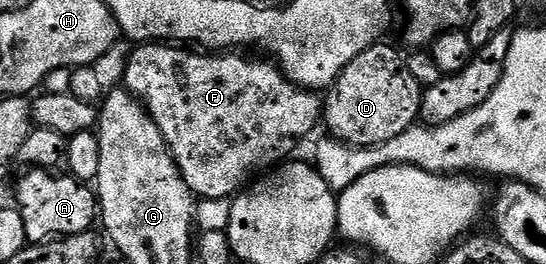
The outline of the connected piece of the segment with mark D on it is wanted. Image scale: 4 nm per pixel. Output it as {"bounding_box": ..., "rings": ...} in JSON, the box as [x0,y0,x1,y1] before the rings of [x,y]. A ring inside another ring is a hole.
{"bounding_box":[324,43,423,149],"rings":[[[379,43],[368,47],[368,51],[360,51],[348,67],[329,86],[324,97],[324,129],[331,138],[345,145],[358,146],[361,149],[370,149],[377,145],[388,143],[398,135],[411,129],[419,120],[422,111],[423,86],[416,83],[412,71],[408,71],[406,57],[398,54],[390,45]]]}

